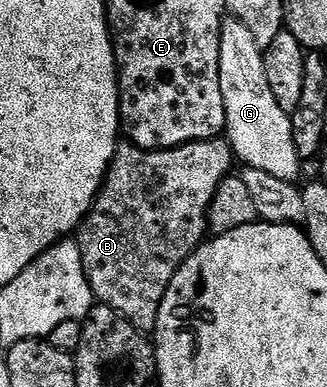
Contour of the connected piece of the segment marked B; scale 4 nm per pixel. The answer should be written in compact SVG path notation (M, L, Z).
M220 137L213 140L200 140L199 143L182 144L177 148L163 148L160 150L138 148L132 142L118 143L113 155L113 161L109 164L109 173L105 175L105 181L101 184L101 193L97 195L97 201L93 203L93 209L85 216L85 220L81 223L80 229L75 236L83 258L83 270L87 274L87 282L91 286L94 297L100 303L105 304L111 310L115 310L119 315L127 317L141 332L149 334L156 329L159 306L167 294L167 286L171 286L171 278L175 278L175 274L183 266L185 259L194 250L201 247L206 239L209 227L210 204L217 193L217 187L232 173L232 164L235 164L233 148L230 147L226 139Z

